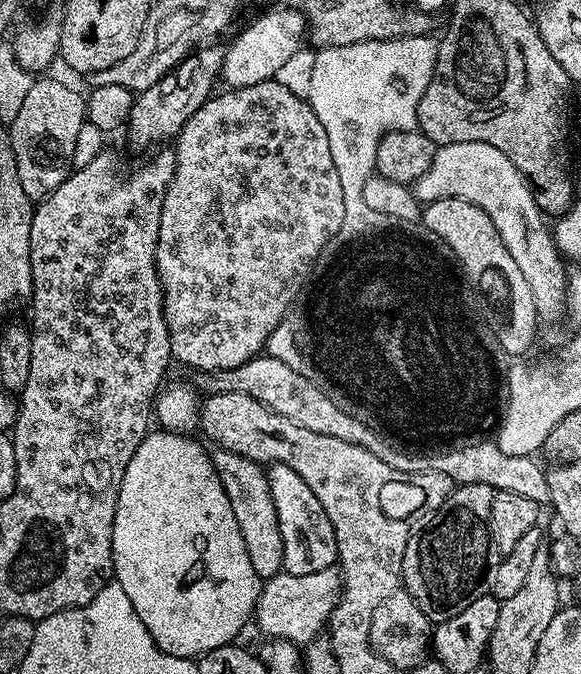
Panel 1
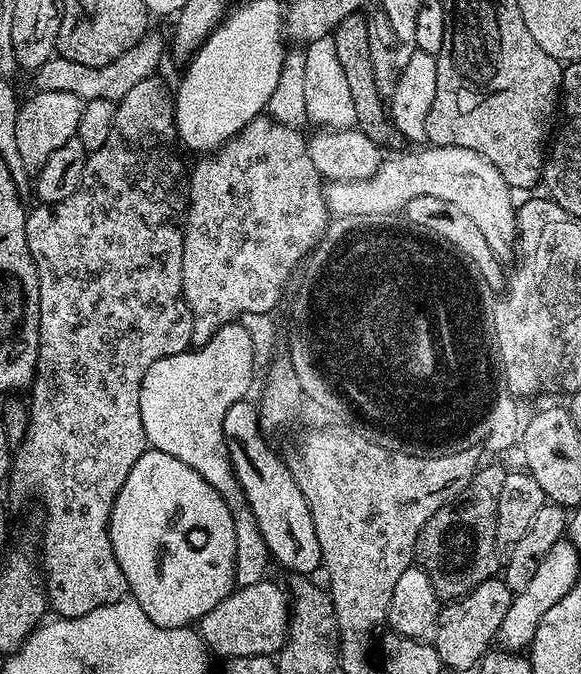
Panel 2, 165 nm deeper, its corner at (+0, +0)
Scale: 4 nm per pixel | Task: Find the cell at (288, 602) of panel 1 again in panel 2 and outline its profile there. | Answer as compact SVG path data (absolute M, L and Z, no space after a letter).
M256 578L245 588L237 587L210 614L198 621L198 631L209 653L223 658L233 656L272 656L279 653L288 637L290 596L269 578Z

